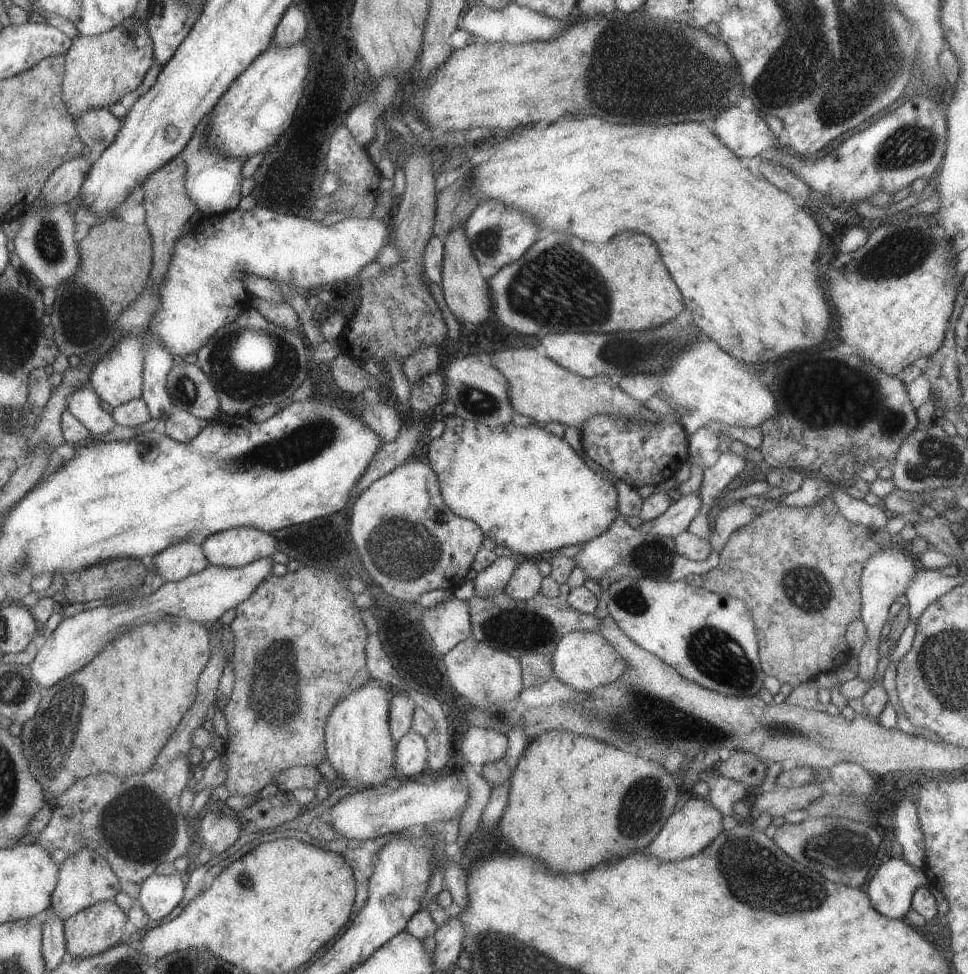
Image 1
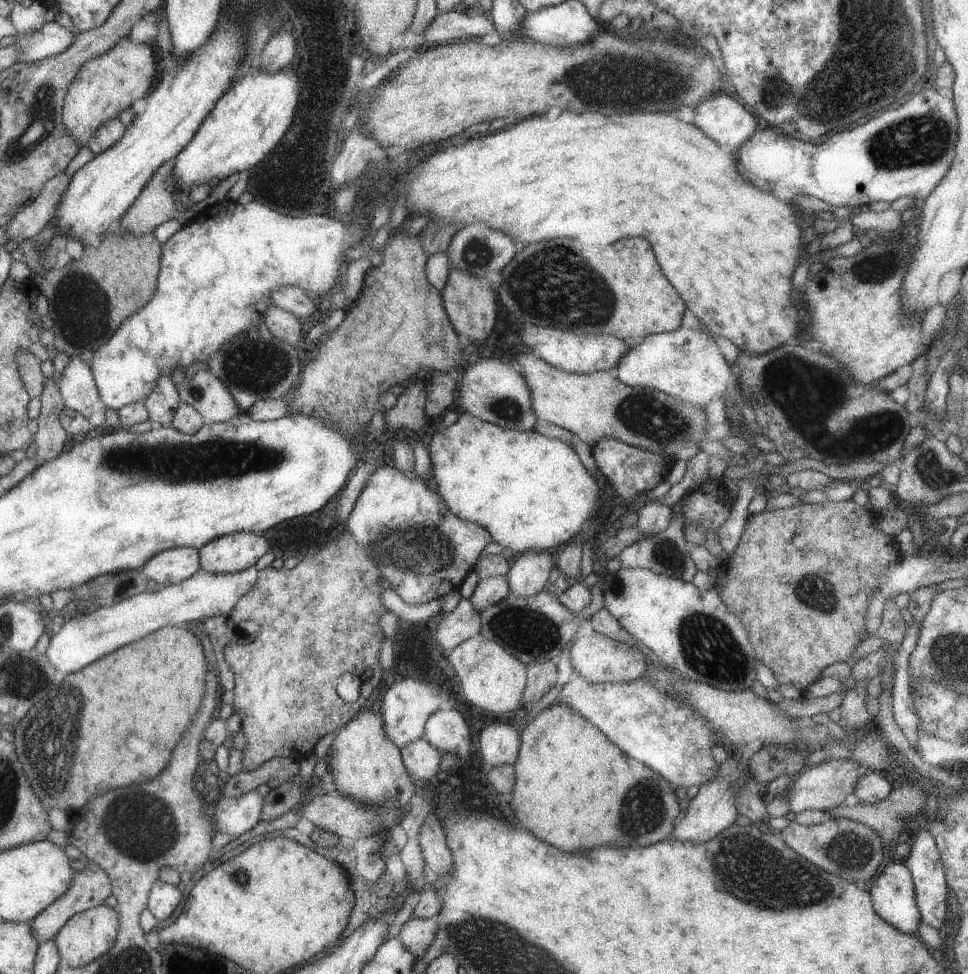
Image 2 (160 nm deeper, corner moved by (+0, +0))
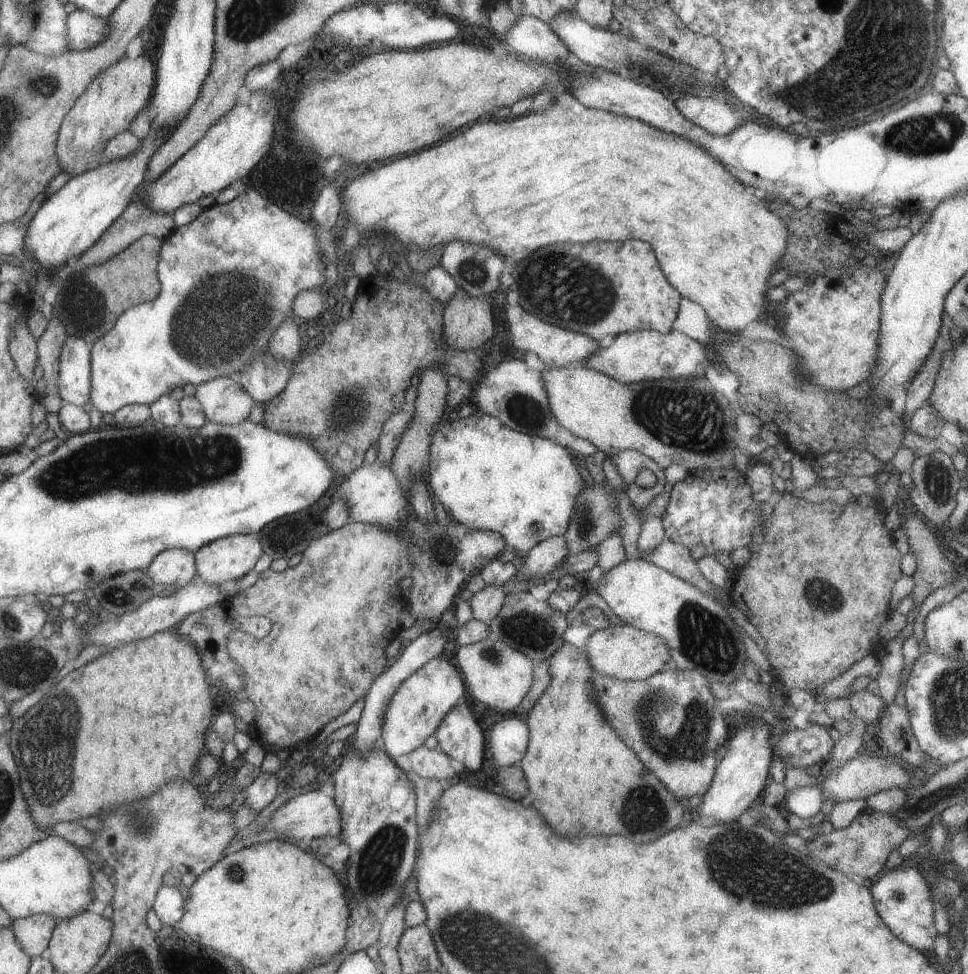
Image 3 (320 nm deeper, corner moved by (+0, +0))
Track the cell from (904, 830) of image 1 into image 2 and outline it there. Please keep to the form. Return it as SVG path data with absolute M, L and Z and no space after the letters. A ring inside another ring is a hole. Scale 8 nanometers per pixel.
M921 828L921 832L917 832L913 836L910 850L911 852L908 852L902 861L910 870L912 876L920 920L927 926L939 930L943 926L945 912L947 912L947 908L945 908L945 904L947 904L947 886L945 886L943 866L941 866L940 854L938 853L936 842L927 830Z

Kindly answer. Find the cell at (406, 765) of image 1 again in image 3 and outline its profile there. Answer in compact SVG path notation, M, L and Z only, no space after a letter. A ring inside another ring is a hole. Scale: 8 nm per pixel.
M424 745L419 746L409 752L400 762L406 769L422 778L434 779L442 783L459 778L451 767L447 754L443 754L438 748L429 750Z

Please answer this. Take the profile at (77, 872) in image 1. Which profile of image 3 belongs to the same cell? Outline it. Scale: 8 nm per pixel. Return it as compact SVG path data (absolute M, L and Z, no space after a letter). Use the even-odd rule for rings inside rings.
M46 914L19 917L9 926L15 934L19 948L31 958L45 955L57 920Z

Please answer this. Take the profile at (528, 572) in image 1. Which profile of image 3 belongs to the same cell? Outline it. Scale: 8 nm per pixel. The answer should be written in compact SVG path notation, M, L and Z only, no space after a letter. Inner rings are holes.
M553 536L530 548L517 574L525 574L527 578L541 578L547 572L560 565L568 556L565 538Z

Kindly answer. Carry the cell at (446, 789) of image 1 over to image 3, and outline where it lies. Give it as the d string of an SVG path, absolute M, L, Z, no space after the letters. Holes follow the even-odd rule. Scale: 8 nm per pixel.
M315 785L306 793L295 795L285 804L277 808L270 816L264 827L265 830L276 832L290 840L314 839L317 837L340 836L340 816L334 805L334 798L325 795Z

